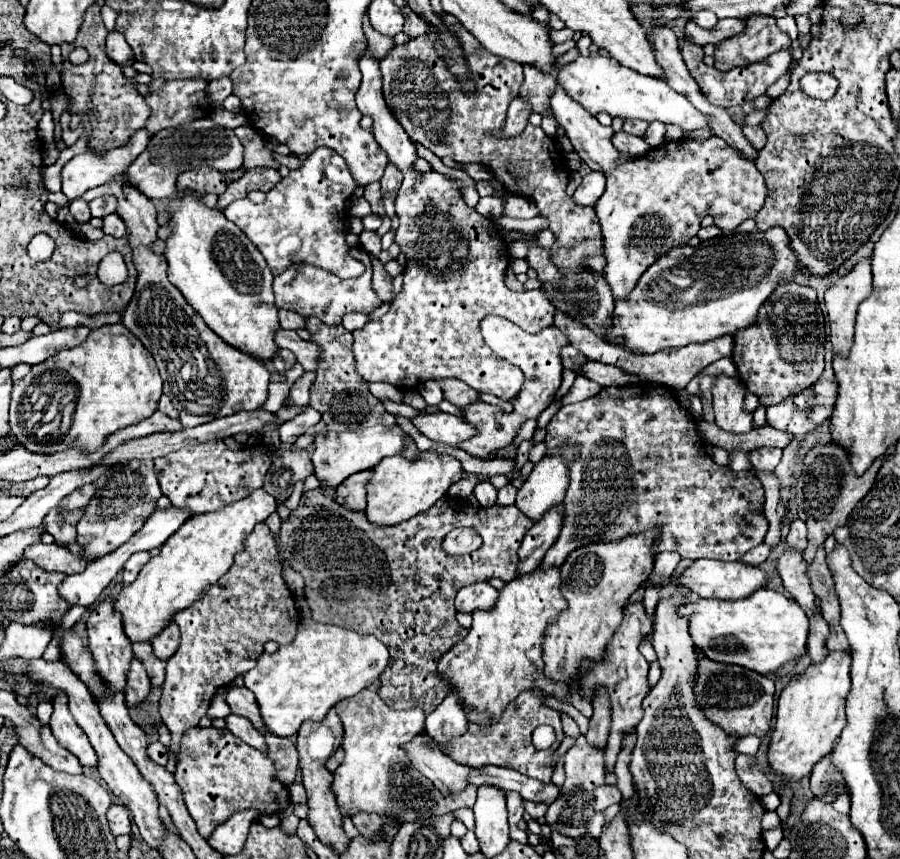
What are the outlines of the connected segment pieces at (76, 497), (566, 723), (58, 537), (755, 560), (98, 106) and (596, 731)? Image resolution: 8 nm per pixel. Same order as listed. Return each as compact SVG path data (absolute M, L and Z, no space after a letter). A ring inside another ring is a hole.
M87 484L85 488L77 488L77 492L73 492L73 496L67 496L61 502L61 508L83 508L83 506L87 506L91 502L95 492L97 492L95 484Z
M561 712L562 730L565 736L578 737L580 730L577 723L565 712Z
M57 510L49 512L49 516L45 516L43 520L47 532L55 538L55 544L61 548L67 548L67 544L75 542L75 528L69 528L69 524L61 524L61 520L57 520Z
M763 542L763 544L755 546L753 550L749 550L749 552L741 558L741 562L747 562L747 564L761 564L761 562L767 560L767 556L769 556L769 546Z
M93 4L85 12L85 20L79 28L79 34L75 42L61 44L63 52L63 72L61 72L61 86L69 98L69 114L77 114L79 118L87 116L91 124L91 134L87 138L87 148L91 152L105 152L109 148L117 148L125 144L125 140L137 130L143 128L145 122L149 120L151 108L145 102L145 96L137 92L137 84L129 78L125 78L123 70L119 64L115 64L107 52L105 52L105 38L107 38L107 28L101 20L99 6ZM83 46L89 52L89 60L81 66L75 66L67 60L67 54L75 48Z
M597 696L597 700L593 702L593 710L595 712L585 738L593 748L603 752L609 736L609 700L605 700L605 696Z

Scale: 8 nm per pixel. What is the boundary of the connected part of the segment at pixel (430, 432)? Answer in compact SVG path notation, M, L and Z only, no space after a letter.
M423 414L411 420L413 426L433 442L459 448L461 442L477 436L477 428L453 414Z

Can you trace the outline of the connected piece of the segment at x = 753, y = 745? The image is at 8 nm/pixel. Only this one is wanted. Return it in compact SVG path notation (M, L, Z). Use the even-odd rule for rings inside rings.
M749 735L746 737L740 738L738 744L735 744L734 751L737 754L755 754L759 748L759 738L755 735Z

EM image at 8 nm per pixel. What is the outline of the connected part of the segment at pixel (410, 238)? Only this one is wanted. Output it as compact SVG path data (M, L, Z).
M365 52L365 56L361 56L359 60L359 68L363 72L363 80L355 96L357 108L361 110L361 114L373 120L373 136L377 144L387 154L389 162L403 172L403 184L395 198L395 212L399 218L395 244L399 244L401 252L407 258L407 264L403 272L403 280L405 280L403 290L391 302L389 312L381 316L379 320L371 320L361 330L353 332L355 370L367 382L389 382L401 390L411 390L413 386L417 388L419 384L425 384L427 380L457 378L469 384L471 388L475 388L477 392L487 392L503 400L513 400L519 394L525 382L525 376L517 366L509 364L507 360L491 352L491 348L481 338L479 322L487 314L507 316L507 320L511 320L513 324L535 334L541 328L553 324L555 308L541 288L527 290L527 292L511 292L505 286L505 270L509 266L509 252L499 232L495 230L493 220L477 214L473 208L469 208L463 202L459 194L459 182L449 180L443 174L433 172L433 170L417 172L413 168L415 160L419 158L417 148L411 142L411 138L403 132L401 124L397 124L395 116L389 112L383 100L381 72L379 72L377 60L373 60L369 52Z

